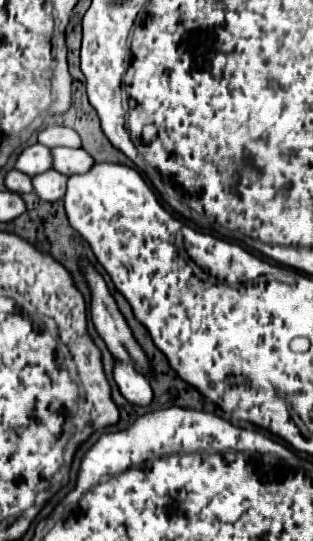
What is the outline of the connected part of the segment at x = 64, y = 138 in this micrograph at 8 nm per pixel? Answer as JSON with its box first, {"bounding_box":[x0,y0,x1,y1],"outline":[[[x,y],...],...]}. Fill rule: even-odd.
{"bounding_box":[39,126,81,148],"outline":[[[47,126],[39,132],[39,142],[47,148],[55,148],[55,146],[69,146],[69,148],[81,148],[81,138],[75,130],[67,128],[67,126]]]}

